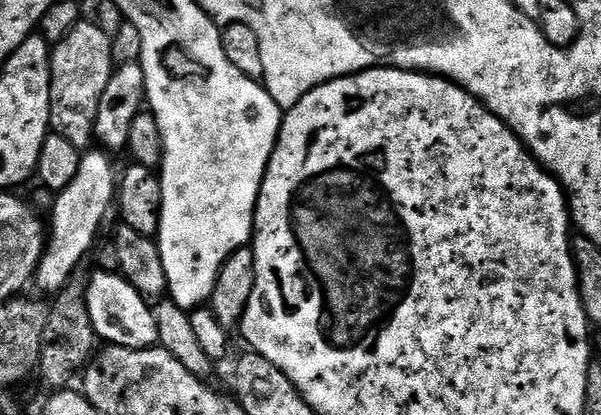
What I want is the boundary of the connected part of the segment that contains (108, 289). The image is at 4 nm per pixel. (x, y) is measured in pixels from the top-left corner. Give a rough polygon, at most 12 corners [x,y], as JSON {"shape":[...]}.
{"shape":[[96,272],[84,299],[97,339],[146,350],[156,311],[123,274]]}

